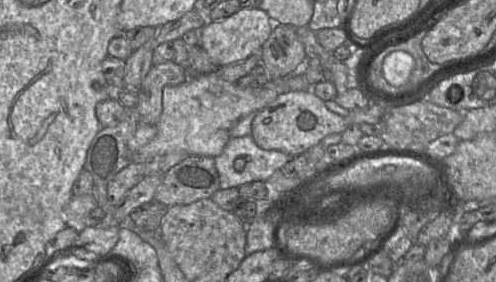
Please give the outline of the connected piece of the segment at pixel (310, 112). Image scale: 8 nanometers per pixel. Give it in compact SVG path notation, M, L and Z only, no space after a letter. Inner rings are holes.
M289 91L256 113L250 135L261 149L277 150L294 157L330 134L342 135L346 128L343 117L330 111L312 91Z

